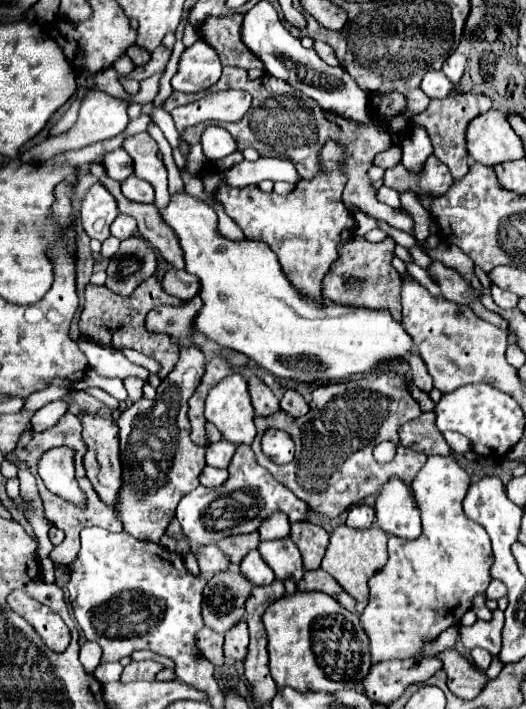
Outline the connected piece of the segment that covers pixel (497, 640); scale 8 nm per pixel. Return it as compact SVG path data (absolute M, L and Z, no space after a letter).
M500 609L494 611L494 619L490 623L486 621L476 621L470 627L458 627L460 639L466 649L482 647L490 651L492 655L500 653L500 643L502 643L502 627L504 627L505 616Z

